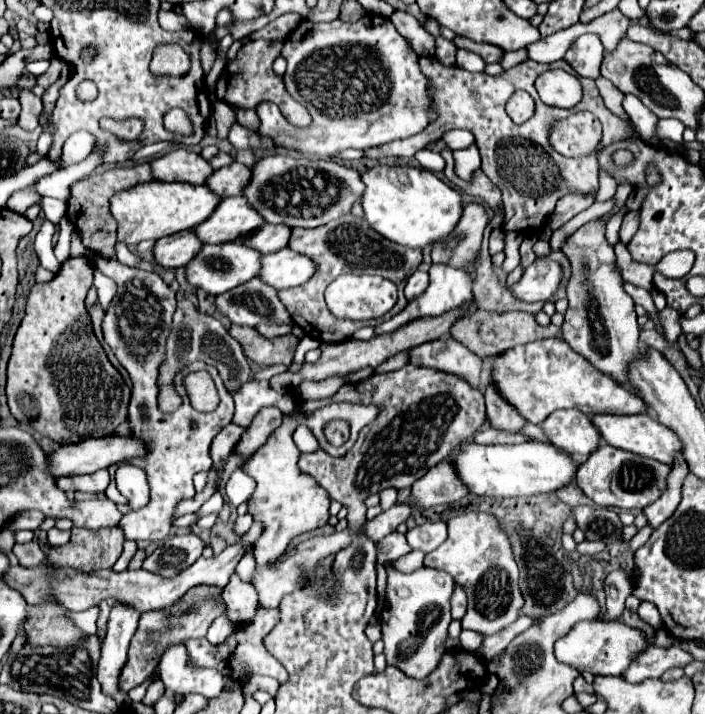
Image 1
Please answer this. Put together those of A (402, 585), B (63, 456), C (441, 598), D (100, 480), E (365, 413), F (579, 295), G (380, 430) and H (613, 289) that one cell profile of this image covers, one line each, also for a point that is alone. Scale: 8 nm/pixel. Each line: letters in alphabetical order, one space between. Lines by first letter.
A C
B
D
E
F H
G

